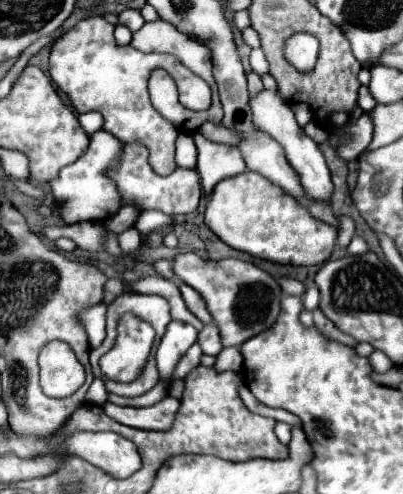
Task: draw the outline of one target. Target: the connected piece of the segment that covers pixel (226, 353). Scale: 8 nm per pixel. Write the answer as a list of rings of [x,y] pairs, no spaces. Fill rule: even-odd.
[[[223,348],[217,356],[217,362],[213,366],[217,372],[225,372],[225,370],[241,370],[243,368],[243,356],[239,352],[239,348]]]

